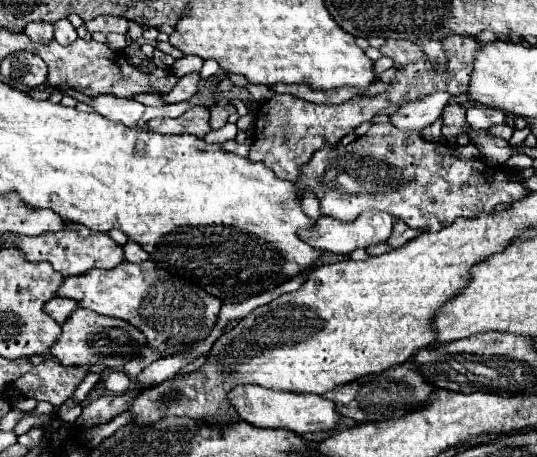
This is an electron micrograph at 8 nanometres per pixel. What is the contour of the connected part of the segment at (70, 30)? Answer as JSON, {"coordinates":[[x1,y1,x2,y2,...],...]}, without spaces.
{"coordinates":[[58,20,58,24,54,24,54,40,60,44,70,44,78,38,76,28,68,22,68,20]]}

